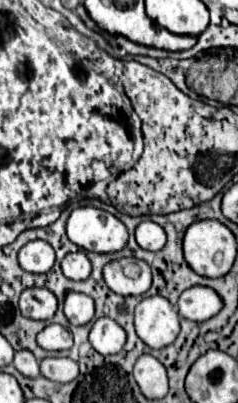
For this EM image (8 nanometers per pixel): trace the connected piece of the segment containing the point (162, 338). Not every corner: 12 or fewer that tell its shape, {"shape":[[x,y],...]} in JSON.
{"shape":[[166,298],[136,306],[134,326],[146,346],[160,350],[176,340],[180,316]]}

